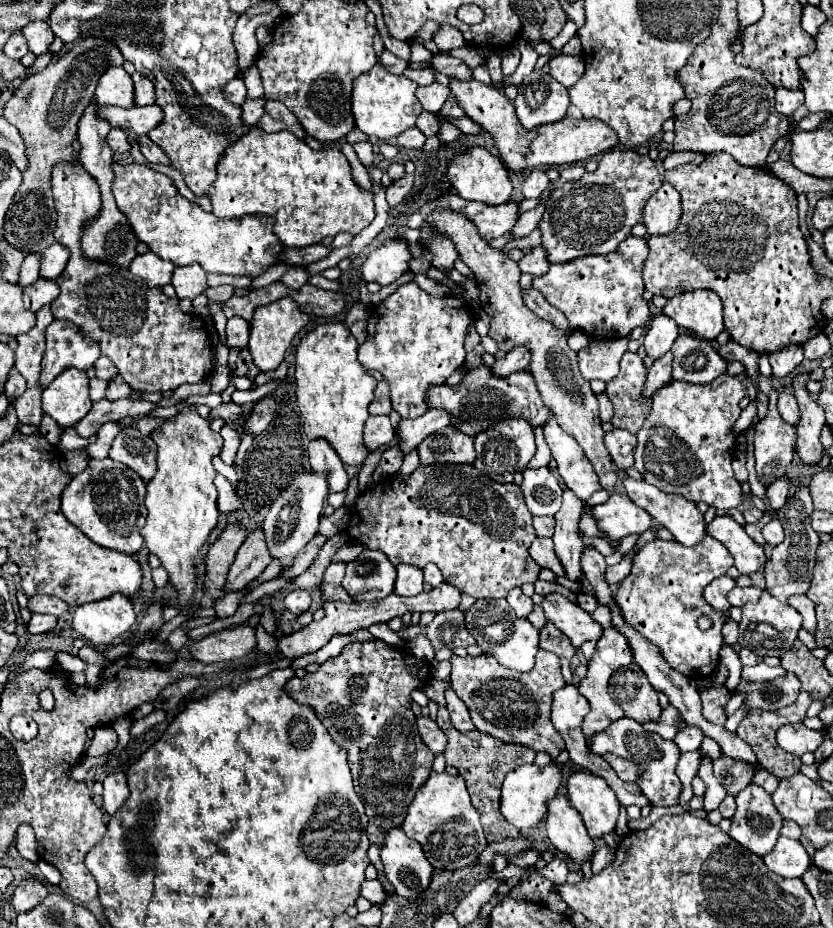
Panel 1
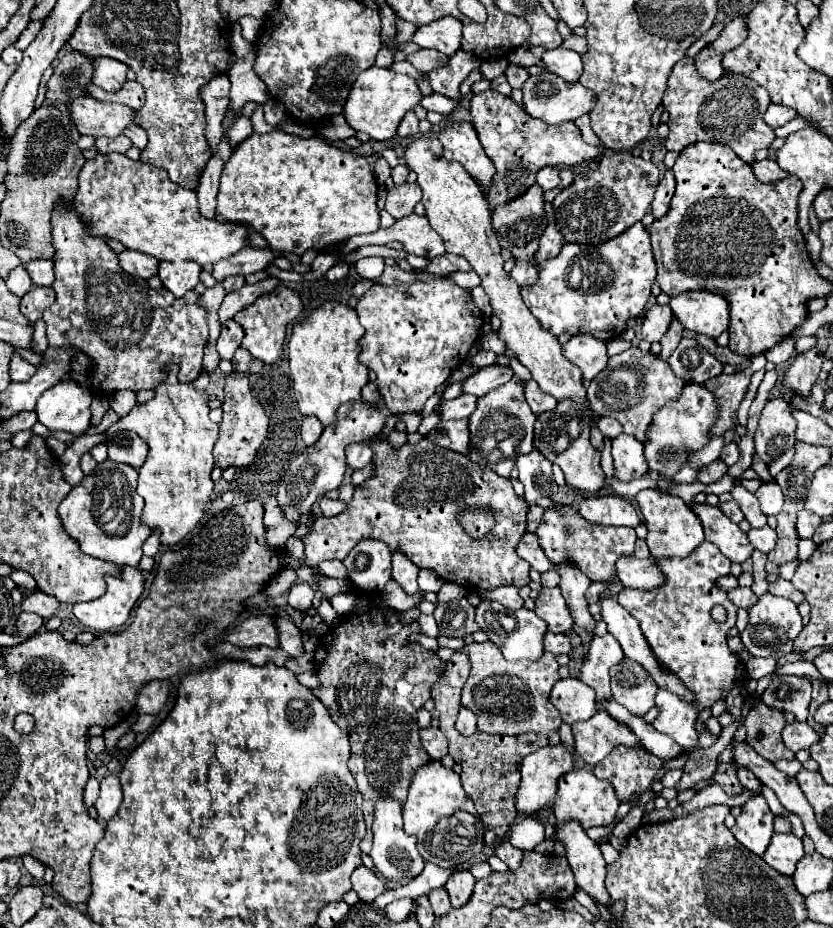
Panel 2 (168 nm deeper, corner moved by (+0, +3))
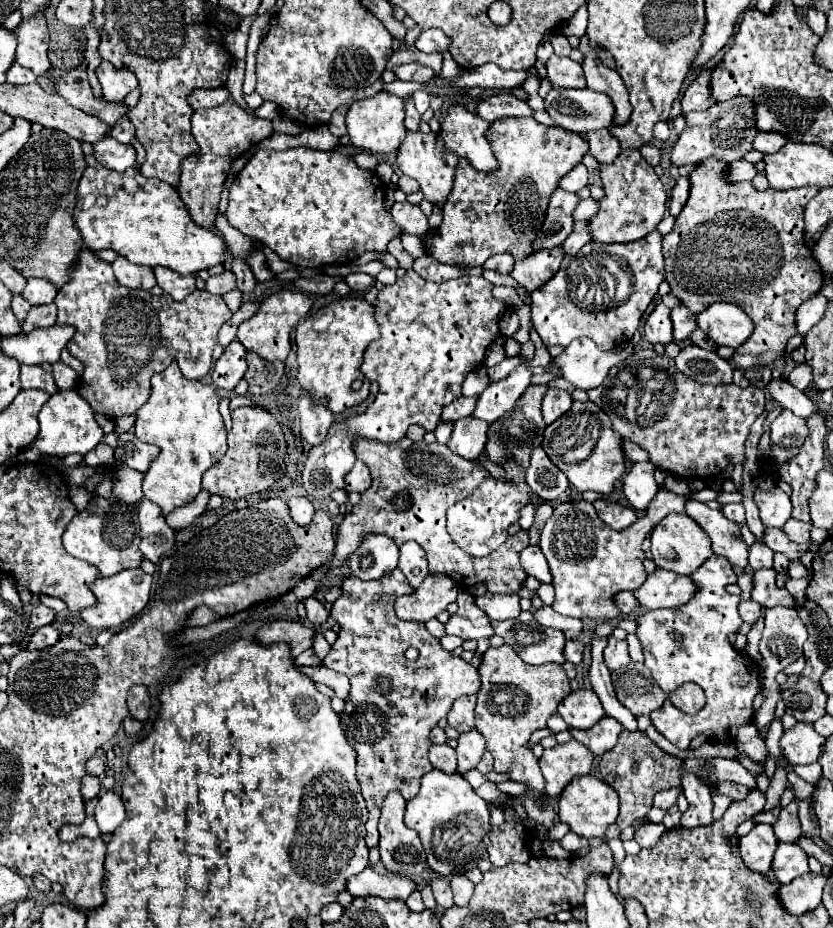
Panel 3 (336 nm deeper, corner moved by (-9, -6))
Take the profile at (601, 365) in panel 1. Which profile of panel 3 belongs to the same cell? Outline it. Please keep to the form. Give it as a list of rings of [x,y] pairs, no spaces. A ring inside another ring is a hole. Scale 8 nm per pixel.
[[[589,338],[573,340],[559,356],[553,358],[553,364],[559,366],[561,376],[569,380],[579,390],[597,388],[609,374],[609,370],[634,353],[630,342],[621,351],[599,350]]]

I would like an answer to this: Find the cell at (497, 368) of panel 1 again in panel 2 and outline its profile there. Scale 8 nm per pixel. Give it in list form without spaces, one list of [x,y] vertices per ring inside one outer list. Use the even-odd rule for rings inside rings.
[[[494,363],[494,365],[482,367],[472,377],[468,377],[464,381],[464,389],[462,391],[464,393],[472,393],[476,397],[482,397],[482,395],[490,393],[492,389],[498,389],[504,383],[508,383],[512,377],[514,377],[512,367],[508,367],[508,365],[496,365]]]

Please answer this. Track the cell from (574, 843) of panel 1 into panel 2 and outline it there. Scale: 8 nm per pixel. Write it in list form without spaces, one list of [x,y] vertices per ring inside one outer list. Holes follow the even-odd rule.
[[[578,821],[560,823],[556,827],[556,841],[566,849],[566,859],[576,875],[578,887],[588,891],[594,901],[608,905],[608,891],[604,887],[606,863],[598,843],[586,835]]]

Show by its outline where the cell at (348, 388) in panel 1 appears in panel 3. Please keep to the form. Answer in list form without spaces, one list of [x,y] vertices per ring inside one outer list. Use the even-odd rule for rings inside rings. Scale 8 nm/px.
[[[343,298],[337,302],[331,302],[329,306],[321,308],[315,316],[307,316],[305,322],[297,324],[295,330],[295,342],[297,342],[297,362],[299,362],[299,372],[297,380],[301,382],[303,390],[313,396],[315,402],[321,398],[329,400],[329,410],[333,414],[341,414],[351,406],[361,404],[369,396],[369,380],[361,374],[359,366],[363,362],[363,352],[365,348],[379,338],[379,324],[375,320],[375,306],[369,304],[365,298]],[[323,318],[329,318],[329,324],[323,324]]]

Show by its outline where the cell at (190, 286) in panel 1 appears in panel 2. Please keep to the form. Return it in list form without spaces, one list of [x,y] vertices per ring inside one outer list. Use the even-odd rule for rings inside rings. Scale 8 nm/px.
[[[162,261],[158,277],[162,279],[164,287],[174,293],[174,297],[184,297],[184,293],[192,291],[200,283],[200,271],[202,267],[196,265],[194,261],[182,261],[182,263]]]

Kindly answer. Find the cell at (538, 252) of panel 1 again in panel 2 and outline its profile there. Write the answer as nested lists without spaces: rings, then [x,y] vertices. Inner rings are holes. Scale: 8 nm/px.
[[[554,223],[548,225],[546,231],[544,231],[544,235],[540,237],[540,247],[538,247],[536,255],[534,255],[536,263],[542,263],[542,261],[548,261],[548,259],[556,257],[556,255],[560,253],[560,247],[562,247],[562,245],[564,245],[562,233],[556,229]]]

